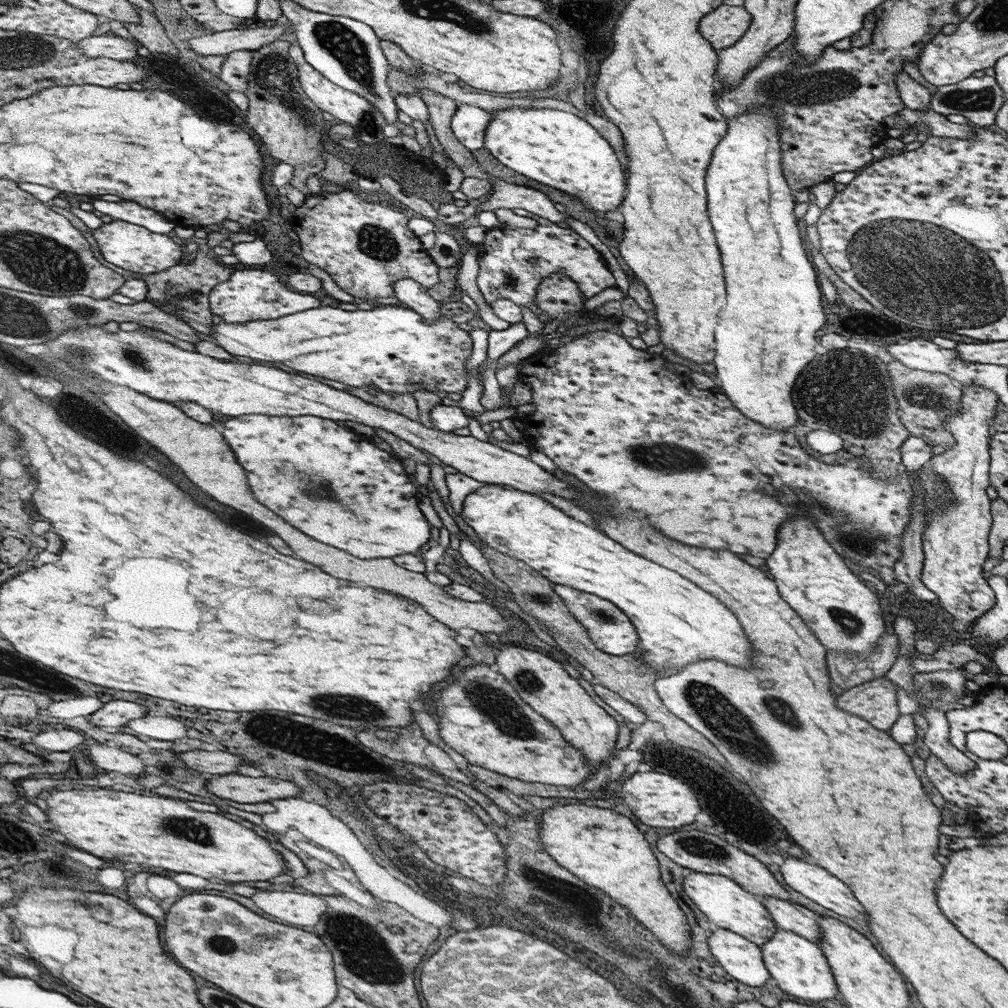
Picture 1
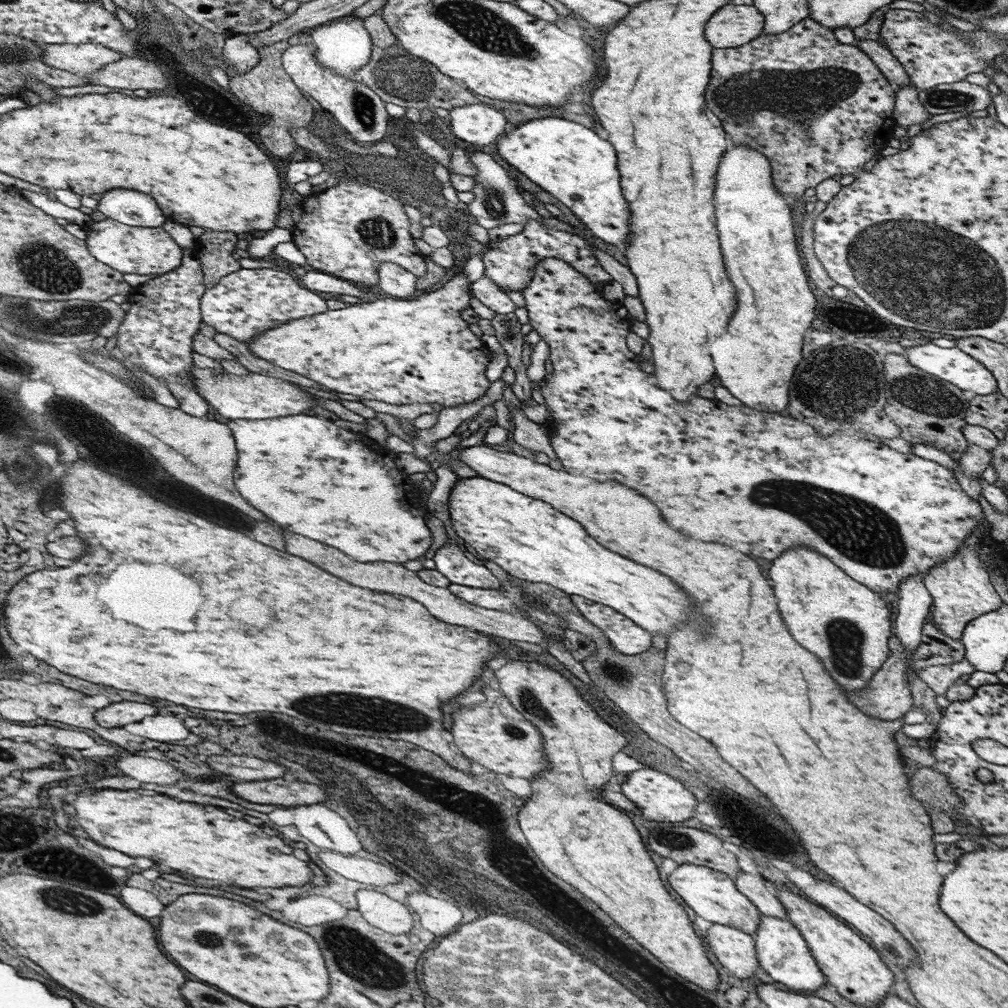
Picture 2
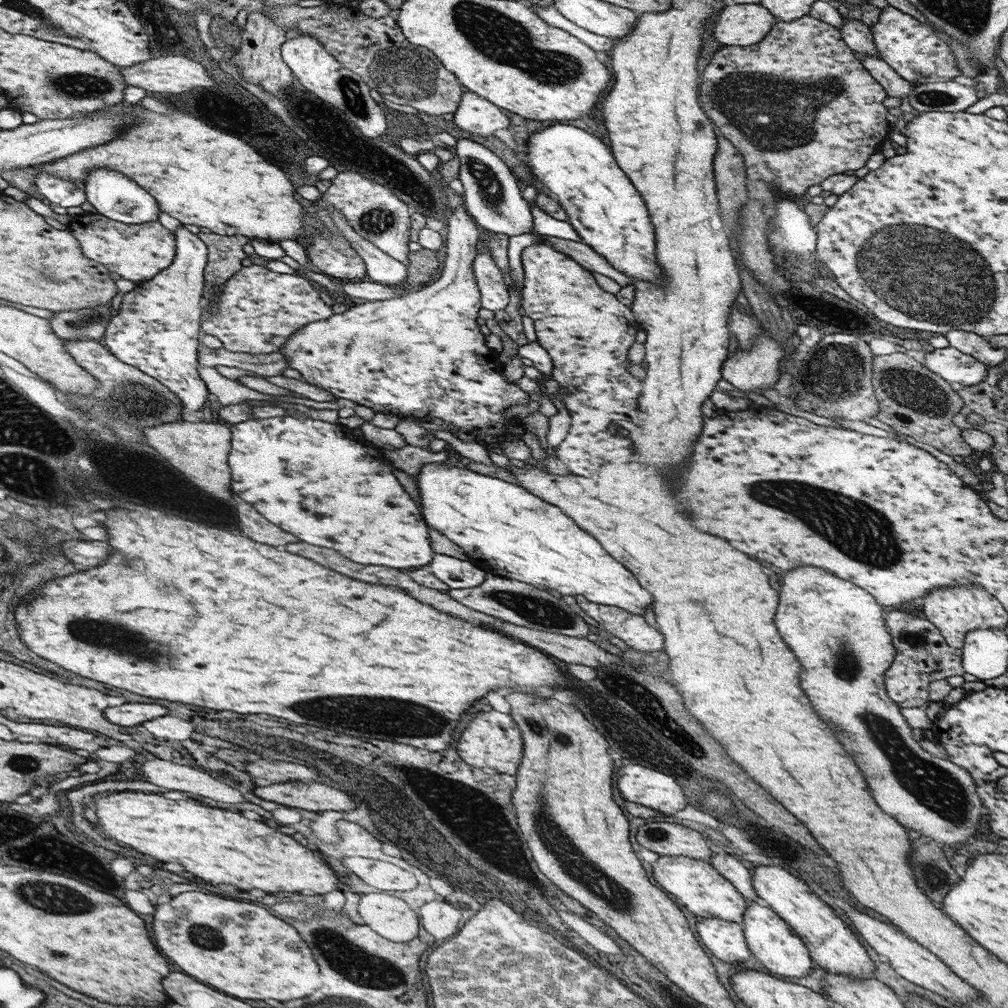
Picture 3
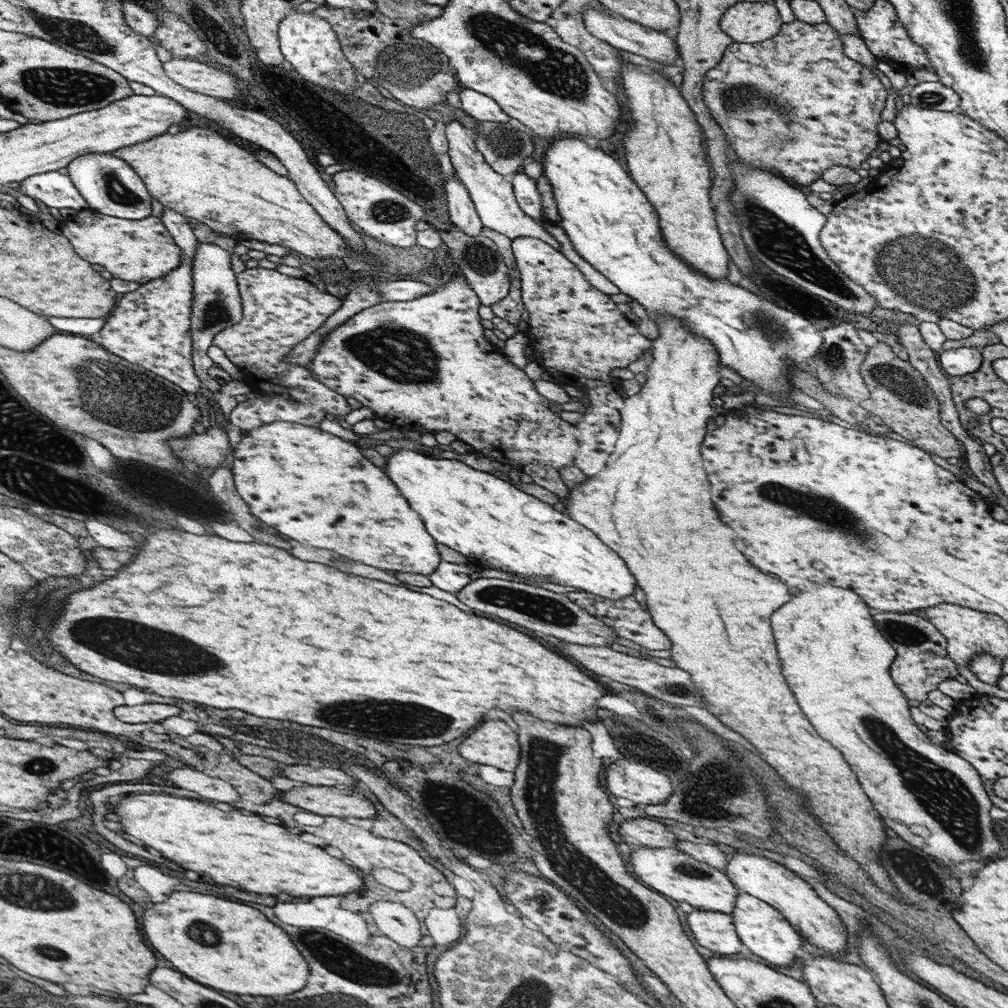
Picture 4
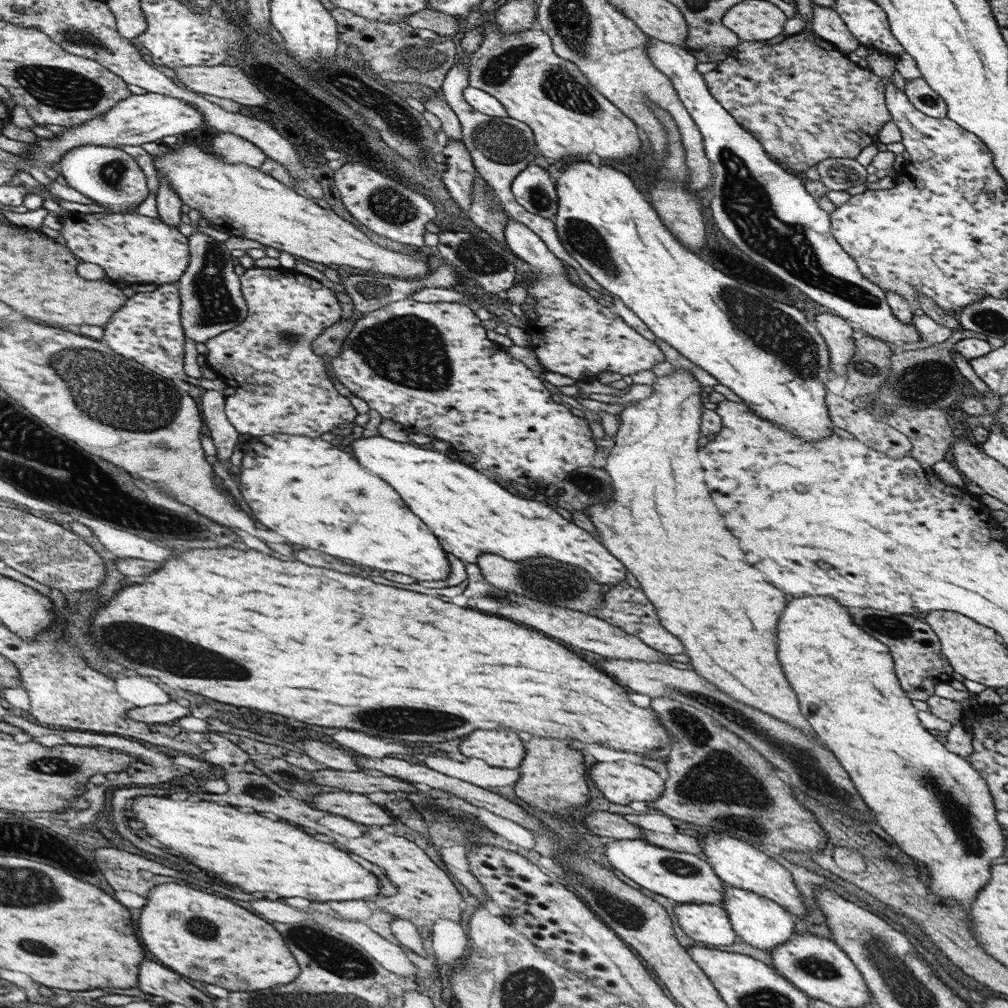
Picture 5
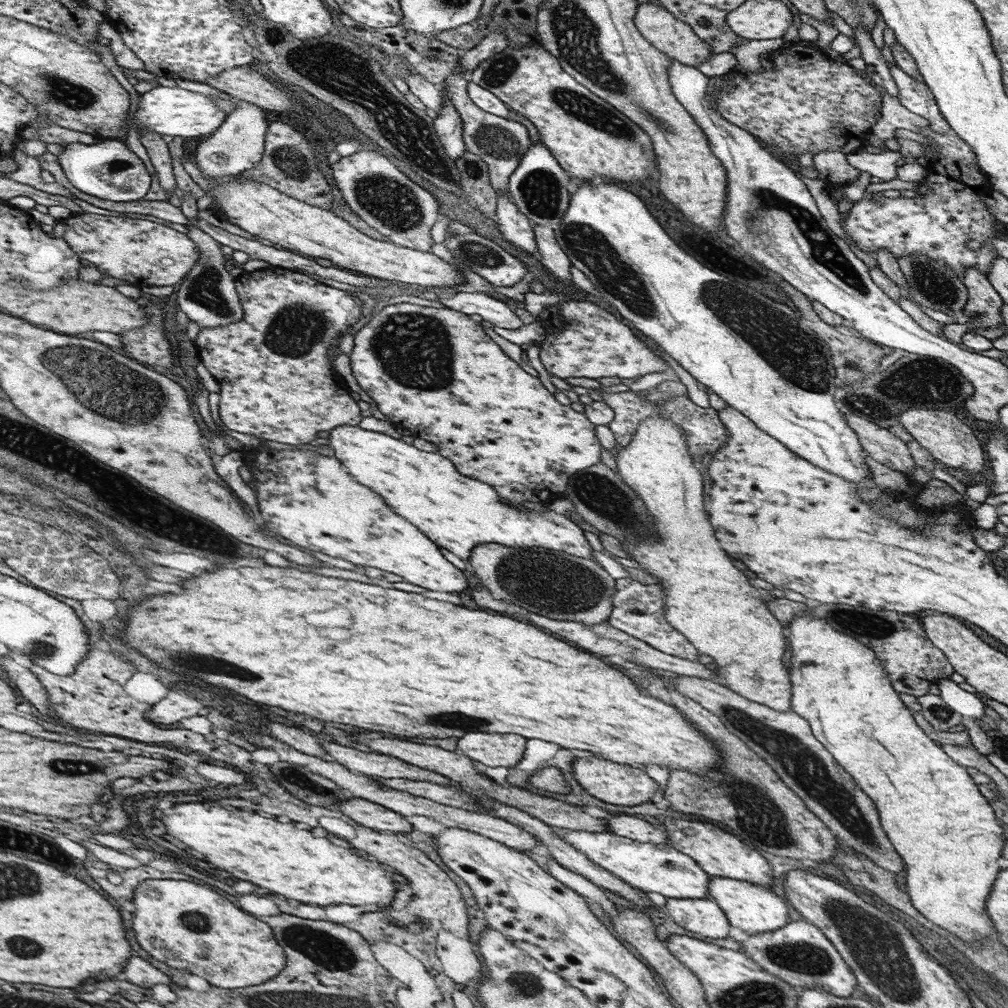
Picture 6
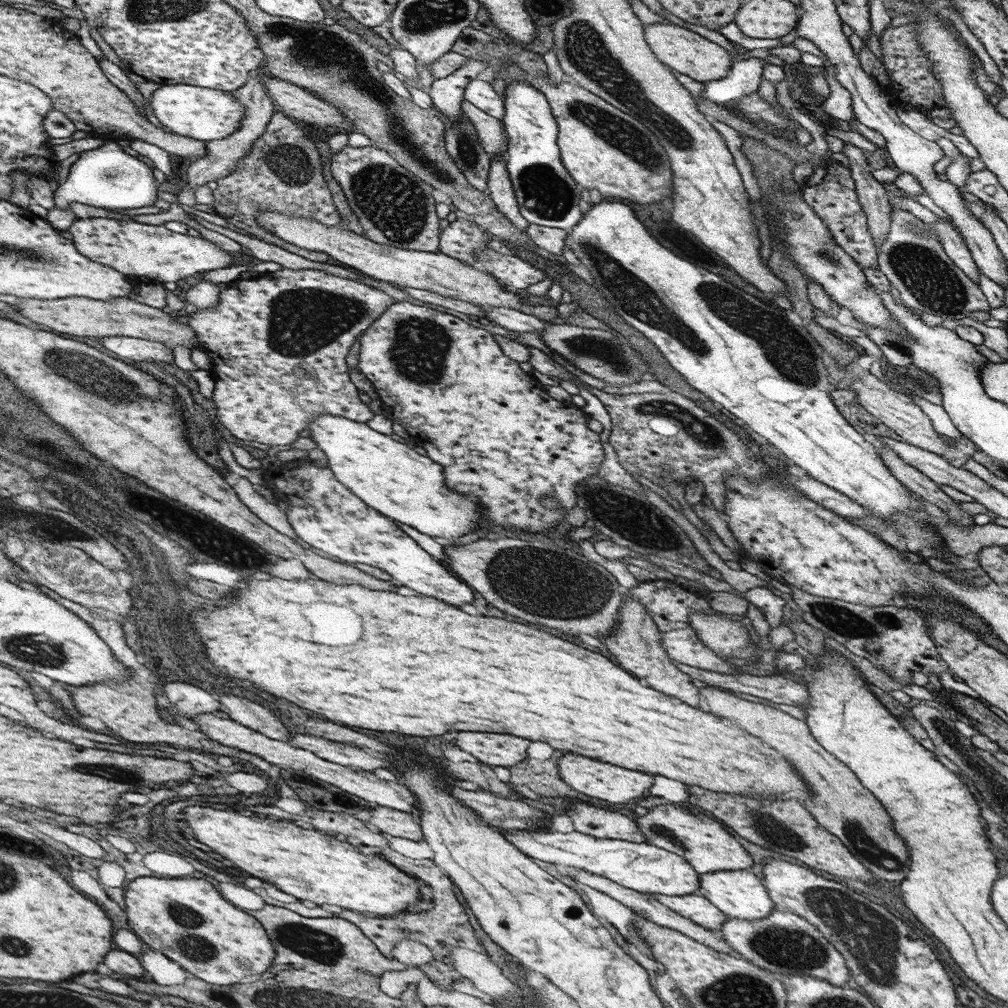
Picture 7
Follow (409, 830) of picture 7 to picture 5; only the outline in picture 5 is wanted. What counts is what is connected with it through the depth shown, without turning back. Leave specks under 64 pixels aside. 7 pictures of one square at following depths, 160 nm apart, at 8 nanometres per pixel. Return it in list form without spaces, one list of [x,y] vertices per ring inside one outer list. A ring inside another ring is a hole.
[[[321,792],[308,799],[311,807],[325,810],[365,826],[386,826],[394,818],[380,805],[370,801],[365,794],[354,792]]]

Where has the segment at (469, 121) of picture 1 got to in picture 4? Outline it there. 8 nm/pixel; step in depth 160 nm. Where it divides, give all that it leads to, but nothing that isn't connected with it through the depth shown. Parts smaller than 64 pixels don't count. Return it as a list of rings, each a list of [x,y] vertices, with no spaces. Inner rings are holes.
[[[459,88],[460,106],[464,112],[468,112],[472,118],[480,121],[509,122],[510,116],[503,108],[496,104],[491,97],[474,90]]]

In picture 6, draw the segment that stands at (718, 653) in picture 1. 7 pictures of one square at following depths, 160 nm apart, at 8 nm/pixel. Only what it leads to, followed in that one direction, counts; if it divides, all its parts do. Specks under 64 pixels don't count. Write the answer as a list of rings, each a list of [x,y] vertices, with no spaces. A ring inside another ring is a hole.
[[[338,425],[329,430],[329,446],[334,450],[334,457],[344,464],[348,472],[352,472],[354,480],[360,480],[360,484],[372,488],[376,494],[384,496],[384,502],[406,520],[412,520],[420,532],[428,532],[436,544],[459,556],[464,562],[469,560],[471,552],[478,544],[496,542],[496,544],[508,544],[508,546],[540,546],[567,552],[568,554],[592,559],[594,550],[590,547],[588,540],[584,537],[584,531],[578,527],[572,519],[556,514],[549,508],[542,512],[532,510],[519,510],[517,506],[506,506],[502,504],[500,495],[492,485],[483,481],[474,480],[460,473],[454,462],[436,452],[422,452],[402,440],[396,440],[384,433],[365,430],[358,425]]]

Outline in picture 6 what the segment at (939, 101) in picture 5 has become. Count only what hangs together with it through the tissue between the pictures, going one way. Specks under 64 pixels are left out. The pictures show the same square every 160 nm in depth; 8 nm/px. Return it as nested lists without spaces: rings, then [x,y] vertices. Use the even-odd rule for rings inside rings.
[[[896,63],[890,64],[890,74],[898,86],[898,101],[902,107],[930,121],[929,128],[938,134],[951,130],[951,126],[941,115],[932,92],[923,81],[908,76]]]

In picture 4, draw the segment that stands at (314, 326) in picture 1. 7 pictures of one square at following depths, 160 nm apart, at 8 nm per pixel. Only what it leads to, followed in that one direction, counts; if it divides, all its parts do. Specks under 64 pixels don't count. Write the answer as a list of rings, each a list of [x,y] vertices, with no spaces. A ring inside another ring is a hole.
[[[456,172],[451,178],[446,178],[445,191],[447,194],[449,218],[453,224],[460,228],[462,234],[468,234],[468,236],[480,234],[483,223],[480,220],[470,193],[466,191],[463,182]],[[456,273],[455,275],[456,277],[452,281],[448,281],[448,283],[437,288],[432,294],[427,294],[426,296],[416,298],[416,300],[409,300],[408,302],[384,300],[380,304],[362,310],[352,316],[352,318],[349,318],[342,326],[338,326],[333,332],[327,334],[325,340],[317,348],[315,357],[309,364],[313,376],[320,380],[320,382],[328,385],[328,388],[335,389],[336,392],[344,396],[355,398],[364,406],[372,408],[376,416],[391,422],[393,426],[402,428],[410,434],[418,432],[421,429],[430,430],[433,433],[438,431],[451,432],[456,437],[456,440],[466,442],[466,444],[470,445],[474,449],[475,455],[519,469],[526,467],[528,464],[546,464],[552,466],[557,471],[564,467],[570,467],[574,463],[574,459],[576,459],[578,444],[582,440],[579,428],[564,421],[558,414],[554,414],[550,410],[550,402],[534,388],[534,382],[524,374],[524,369],[518,368],[506,356],[500,356],[500,352],[494,350],[494,346],[484,336],[484,328],[480,324],[478,308],[480,308],[481,300],[479,299],[479,295],[467,283],[463,274]]]

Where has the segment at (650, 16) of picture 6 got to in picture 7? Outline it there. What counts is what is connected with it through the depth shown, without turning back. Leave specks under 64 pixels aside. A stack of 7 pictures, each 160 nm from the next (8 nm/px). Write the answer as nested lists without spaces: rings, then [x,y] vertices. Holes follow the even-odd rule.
[[[654,23],[643,26],[645,41],[656,55],[656,58],[672,70],[690,76],[692,80],[706,83],[711,80],[720,80],[728,76],[732,66],[732,54],[726,51],[722,46],[710,42],[706,38],[691,32],[686,28],[680,28],[672,23],[662,24]]]

